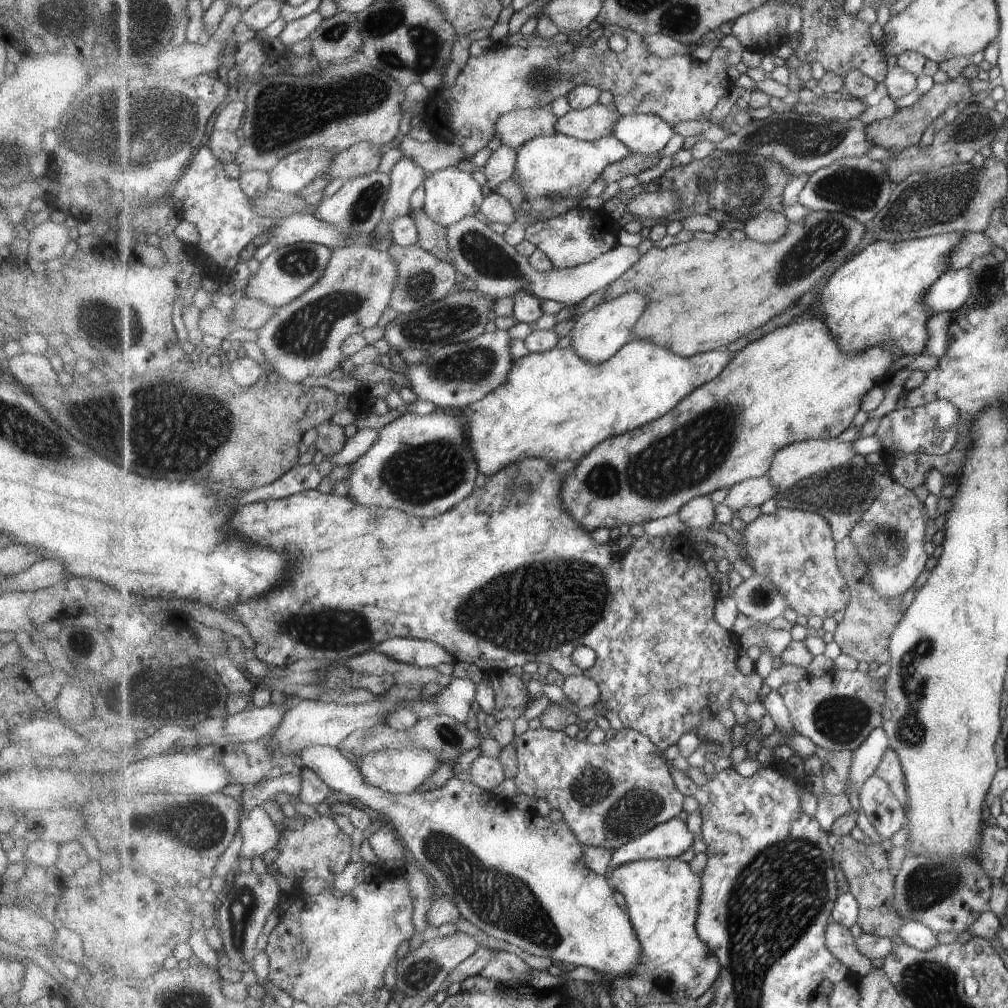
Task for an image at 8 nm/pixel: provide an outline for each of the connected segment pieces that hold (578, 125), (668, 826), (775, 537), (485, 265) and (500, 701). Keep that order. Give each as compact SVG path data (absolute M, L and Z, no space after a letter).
M600 104L587 109L572 108L557 122L557 130L585 141L595 141L613 135L616 123L622 116L618 108L615 109L614 112L608 106Z
M679 817L658 825L648 834L621 846L616 854L609 874L622 866L634 861L646 859L679 859L696 844L696 834L688 826L686 820Z
M780 509L763 514L744 530L738 531L744 540L744 547L753 561L754 572L770 579L788 599L790 608L800 615L820 616L829 619L838 612L846 612L852 600L849 582L842 572L837 555L837 541L834 540L832 523L825 514L802 509Z
M471 216L461 220L449 228L449 241L452 256L459 272L472 278L480 292L492 296L492 299L515 298L515 294L528 291L540 298L547 298L563 302L568 306L580 304L588 296L605 290L607 286L630 270L644 255L639 247L618 245L609 253L602 255L595 261L572 267L559 269L554 267L550 271L540 271L513 244L510 244L503 234L494 232L486 222Z
M512 672L499 673L491 676L491 686L495 692L496 710L504 708L524 708L534 701L528 692L527 682Z

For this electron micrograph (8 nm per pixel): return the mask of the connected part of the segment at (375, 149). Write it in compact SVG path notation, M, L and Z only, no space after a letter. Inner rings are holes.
M358 143L342 151L334 160L332 168L323 178L355 179L378 170L384 152L374 143Z

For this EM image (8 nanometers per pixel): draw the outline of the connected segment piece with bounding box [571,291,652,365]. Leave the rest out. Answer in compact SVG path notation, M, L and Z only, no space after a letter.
M631 292L614 299L613 301L601 303L595 309L583 314L575 322L575 330L572 334L572 346L578 354L588 362L601 365L614 358L629 342L635 339L635 328L637 322L645 316L646 309L652 299L646 292Z

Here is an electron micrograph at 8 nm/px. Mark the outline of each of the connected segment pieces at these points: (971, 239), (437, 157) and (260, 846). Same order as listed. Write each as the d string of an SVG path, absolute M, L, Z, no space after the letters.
M966 233L950 257L949 268L968 268L978 257L994 252L996 246L995 240L987 233Z
M406 136L401 142L400 148L403 152L402 158L411 158L422 168L433 173L456 167L459 162L467 159L467 153L462 150L462 147L446 141L425 143Z
M241 806L240 831L243 835L243 846L240 852L242 859L252 859L254 856L262 857L268 850L274 850L281 839L280 827L260 806L253 809Z

